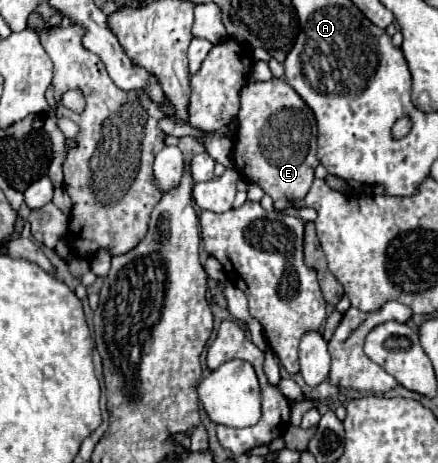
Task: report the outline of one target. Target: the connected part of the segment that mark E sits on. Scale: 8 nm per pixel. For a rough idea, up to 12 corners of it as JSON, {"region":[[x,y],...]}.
{"region":[[285,79],[241,91],[233,167],[275,211],[313,183],[313,111]]}

